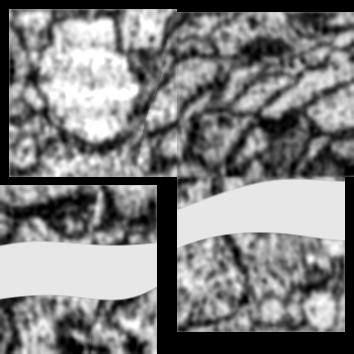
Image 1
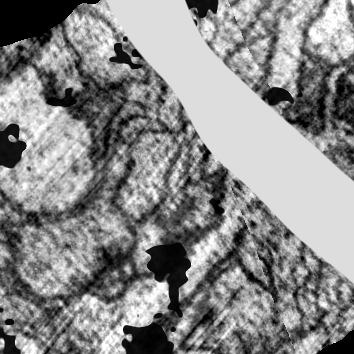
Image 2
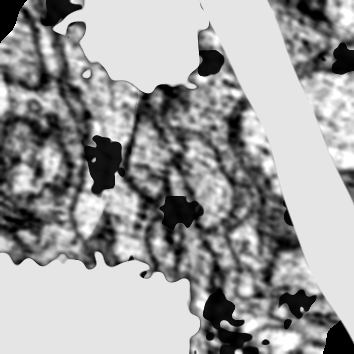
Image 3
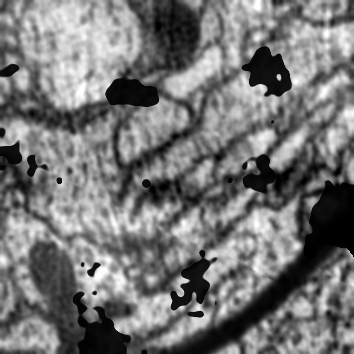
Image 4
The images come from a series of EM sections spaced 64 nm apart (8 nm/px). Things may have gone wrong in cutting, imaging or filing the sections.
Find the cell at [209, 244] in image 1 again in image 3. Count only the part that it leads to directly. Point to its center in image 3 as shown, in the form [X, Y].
[32, 162]

